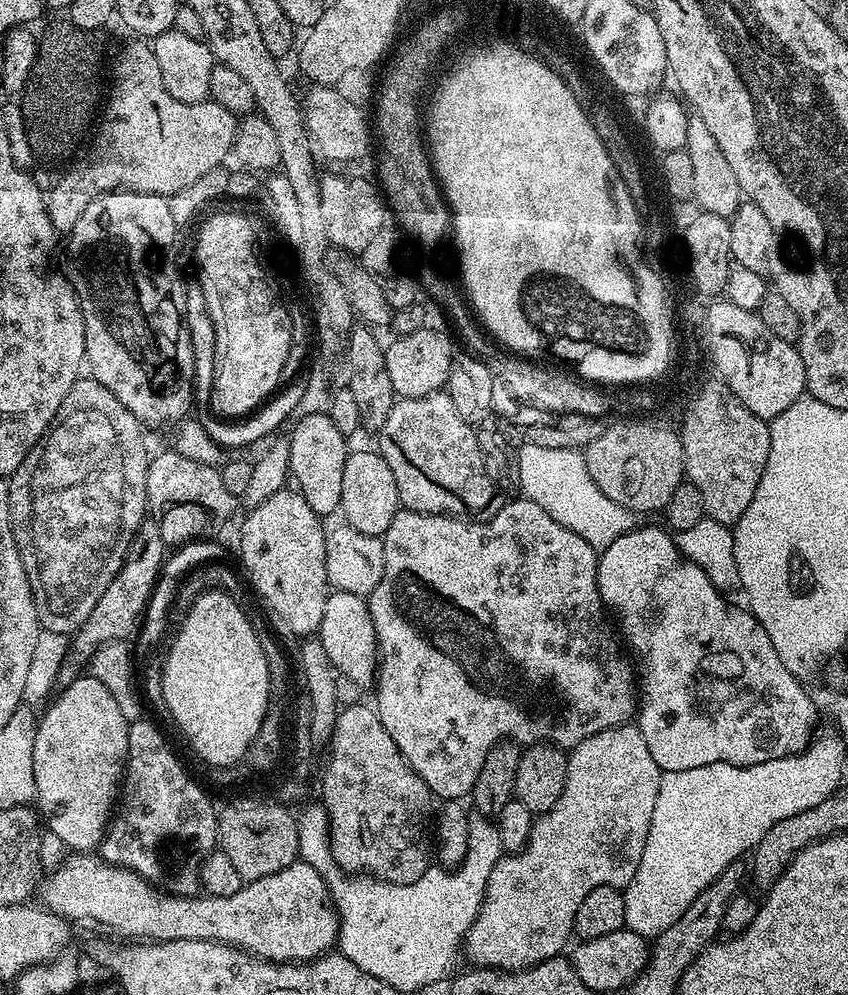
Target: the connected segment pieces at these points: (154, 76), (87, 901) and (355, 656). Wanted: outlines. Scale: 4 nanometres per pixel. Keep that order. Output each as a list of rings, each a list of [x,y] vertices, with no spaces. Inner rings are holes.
[[[133,39],[133,44],[128,44],[120,52],[120,57],[116,60],[116,65],[112,68],[112,97],[107,97],[106,107],[103,109],[104,121],[95,129],[96,137],[92,140],[92,149],[88,152],[88,157],[85,160],[77,159],[71,165],[72,169],[57,182],[52,188],[52,193],[49,191],[46,196],[48,206],[48,217],[53,226],[58,230],[71,230],[74,222],[78,222],[78,218],[82,218],[82,210],[86,210],[86,206],[90,206],[90,202],[99,196],[105,196],[107,192],[117,190],[127,190],[129,192],[153,192],[159,196],[170,197],[178,190],[182,190],[186,186],[190,186],[190,182],[194,182],[198,178],[202,178],[202,174],[206,174],[209,170],[221,167],[225,163],[224,159],[230,156],[236,143],[236,125],[238,123],[237,113],[226,110],[226,106],[218,106],[211,98],[202,102],[178,102],[178,98],[173,98],[170,95],[170,90],[166,90],[166,86],[162,86],[162,74],[158,71],[158,61],[154,58],[154,50],[151,43],[145,42],[143,39]]]
[[[72,854],[69,857],[49,874],[48,897],[42,900],[43,907],[69,922],[81,920],[92,928],[105,928],[108,932],[128,936],[124,938],[143,938],[148,942],[217,940],[262,960],[271,960],[273,964],[307,964],[309,960],[318,960],[331,953],[338,944],[340,917],[336,914],[332,897],[328,895],[326,882],[314,866],[299,858],[286,866],[286,870],[278,870],[278,874],[266,874],[266,878],[244,882],[237,893],[218,897],[211,894],[174,896],[149,884],[128,868],[106,863],[99,855]]]
[[[333,591],[326,602],[326,610],[322,610],[318,639],[322,646],[326,646],[326,655],[330,657],[330,662],[339,675],[350,678],[350,682],[358,682],[362,690],[371,689],[375,685],[380,647],[365,597]]]

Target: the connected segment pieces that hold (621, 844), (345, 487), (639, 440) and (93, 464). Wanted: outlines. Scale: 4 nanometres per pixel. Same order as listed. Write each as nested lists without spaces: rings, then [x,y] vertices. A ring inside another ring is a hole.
[[[635,723],[619,724],[616,728],[607,728],[568,752],[568,769],[566,770],[566,786],[562,790],[562,798],[554,802],[549,812],[539,813],[532,825],[532,833],[526,842],[523,852],[513,852],[501,855],[500,861],[490,870],[490,882],[486,886],[486,894],[482,906],[476,915],[476,921],[470,926],[462,945],[463,955],[473,960],[475,967],[480,970],[495,970],[498,972],[521,972],[523,968],[532,968],[547,960],[553,960],[569,947],[568,936],[573,935],[572,923],[574,914],[578,914],[578,906],[582,898],[594,890],[594,886],[614,886],[621,890],[628,887],[638,870],[638,862],[642,862],[642,850],[646,846],[646,834],[650,830],[650,822],[654,818],[654,802],[658,799],[658,786],[660,785],[661,770],[658,762],[650,758],[650,749],[646,746],[646,738],[642,738],[639,727]]]
[[[349,451],[346,467],[342,469],[342,502],[339,511],[344,512],[343,523],[354,530],[362,530],[362,534],[383,537],[384,532],[394,522],[394,514],[400,511],[400,495],[398,482],[394,482],[394,473],[379,451]]]
[[[644,418],[630,419],[634,420],[625,424],[609,423],[604,432],[583,449],[586,470],[590,470],[594,486],[598,486],[610,502],[618,502],[618,506],[637,514],[663,513],[674,490],[686,480],[682,442],[673,429],[671,432],[660,424],[647,424]]]
[[[81,378],[77,380],[70,394],[66,394],[66,402],[58,406],[58,414],[52,419],[52,425],[42,434],[42,438],[26,454],[22,466],[12,473],[8,480],[10,490],[10,518],[12,519],[12,529],[14,530],[14,542],[18,546],[18,554],[22,554],[22,566],[26,566],[26,578],[30,578],[30,590],[34,594],[34,606],[38,610],[41,629],[49,632],[62,632],[65,634],[75,633],[78,627],[87,620],[87,616],[97,606],[98,600],[106,592],[115,576],[119,574],[127,558],[128,548],[131,546],[136,531],[146,519],[148,512],[148,495],[146,494],[146,478],[148,477],[148,461],[150,451],[144,445],[144,432],[140,421],[102,386],[102,382],[91,378]]]

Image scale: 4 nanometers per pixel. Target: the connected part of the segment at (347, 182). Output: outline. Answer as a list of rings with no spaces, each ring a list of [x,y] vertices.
[[[324,176],[320,180],[324,236],[333,244],[333,249],[359,254],[366,250],[374,234],[386,227],[386,201],[379,187],[369,180],[363,180],[360,176]]]

